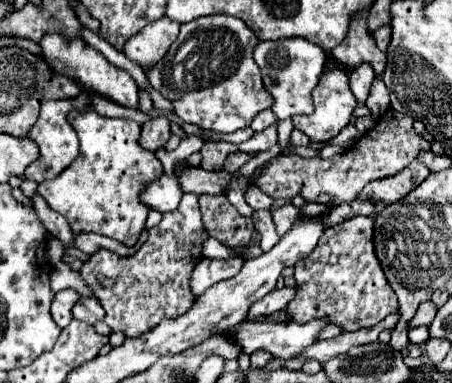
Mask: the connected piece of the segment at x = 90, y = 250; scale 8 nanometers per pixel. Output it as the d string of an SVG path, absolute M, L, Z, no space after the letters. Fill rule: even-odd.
M143 230L141 236L139 236L139 240L137 240L137 244L131 246L131 248L127 248L127 246L121 246L119 242L113 242L111 238L105 238L105 236L99 236L99 234L79 234L79 236L75 236L75 248L83 250L87 254L95 254L97 250L107 248L107 250L115 252L117 256L133 256L133 252L137 248L141 248L141 244L147 240L147 236L149 236L147 230Z

